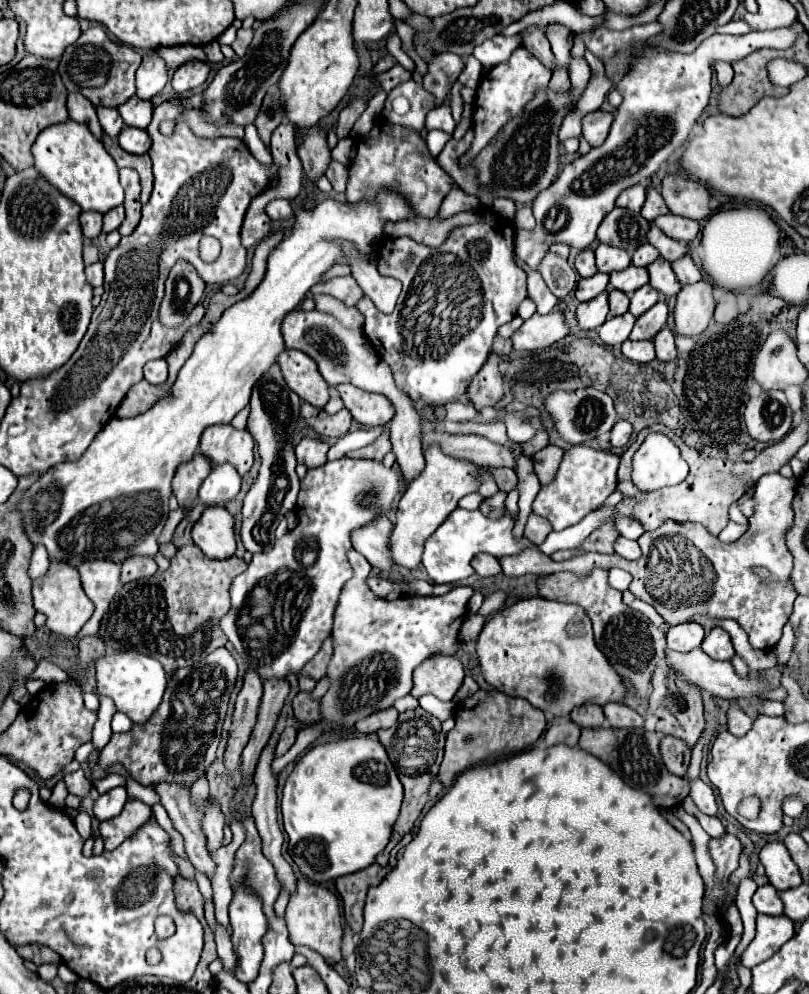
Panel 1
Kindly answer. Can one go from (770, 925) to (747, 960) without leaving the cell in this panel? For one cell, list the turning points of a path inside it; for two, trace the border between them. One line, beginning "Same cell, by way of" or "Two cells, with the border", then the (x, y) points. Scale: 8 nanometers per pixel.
Same cell, by way of (761, 939), (750, 955)

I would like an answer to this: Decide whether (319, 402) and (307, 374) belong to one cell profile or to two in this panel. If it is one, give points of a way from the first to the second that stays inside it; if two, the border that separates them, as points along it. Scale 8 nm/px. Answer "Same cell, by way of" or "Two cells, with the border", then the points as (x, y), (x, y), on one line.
Same cell, by way of (320, 388)

